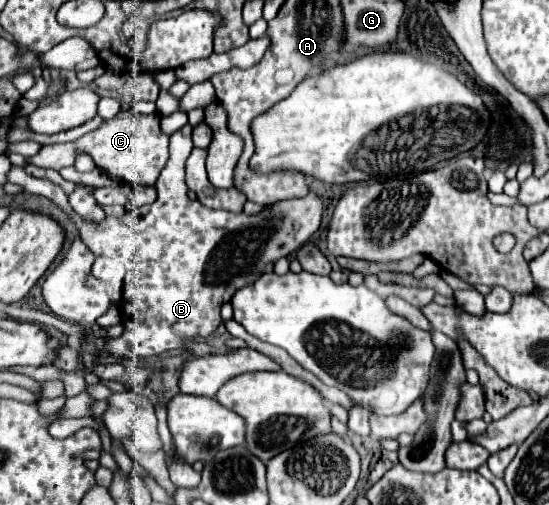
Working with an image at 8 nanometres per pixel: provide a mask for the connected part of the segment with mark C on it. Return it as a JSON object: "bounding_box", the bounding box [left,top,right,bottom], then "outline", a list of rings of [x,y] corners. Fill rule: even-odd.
{"bounding_box":[28,108,168,186],"outline":[[[134,108],[122,110],[112,120],[104,122],[98,130],[82,136],[76,142],[68,144],[50,144],[42,148],[36,156],[28,158],[30,164],[38,168],[52,168],[60,170],[64,166],[72,166],[76,154],[88,152],[96,166],[106,170],[108,174],[120,178],[120,181],[129,185],[154,186],[156,178],[160,176],[162,168],[166,166],[168,154],[168,136],[160,130],[160,114],[138,114]]]}

